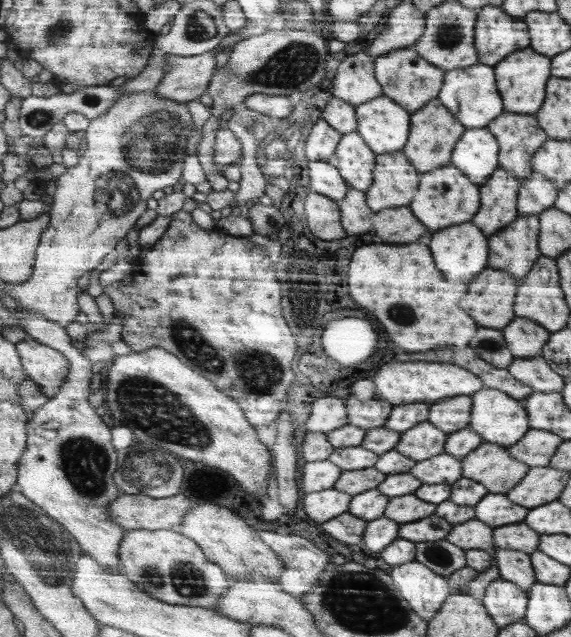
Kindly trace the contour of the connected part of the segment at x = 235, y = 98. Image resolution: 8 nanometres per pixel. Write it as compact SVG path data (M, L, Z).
M269 30L260 35L251 36L237 42L227 59L227 64L215 69L211 74L205 99L210 103L211 118L202 130L203 139L199 142L199 152L196 154L205 172L206 185L213 191L228 190L227 178L221 174L221 169L214 163L214 138L221 125L221 114L231 108L241 108L247 97L253 94L274 96L289 96L299 83L311 77L317 69L321 57L327 57L327 43L317 31L311 30Z

